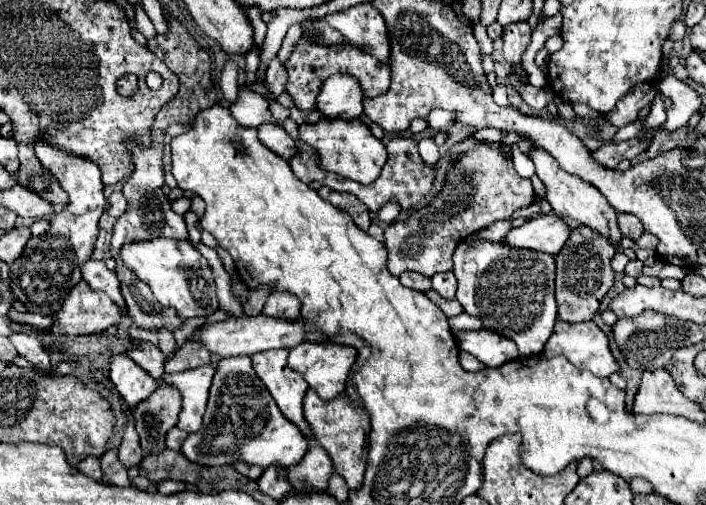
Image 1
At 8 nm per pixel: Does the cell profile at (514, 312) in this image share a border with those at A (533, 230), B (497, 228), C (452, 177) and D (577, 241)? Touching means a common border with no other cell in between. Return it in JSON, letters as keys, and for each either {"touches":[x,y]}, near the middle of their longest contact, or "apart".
{"A":{"touches":[527,248]},"B":{"touches":[485,239]},"C":{"touches":[454,249]},"D":{"touches":[554,287]}}

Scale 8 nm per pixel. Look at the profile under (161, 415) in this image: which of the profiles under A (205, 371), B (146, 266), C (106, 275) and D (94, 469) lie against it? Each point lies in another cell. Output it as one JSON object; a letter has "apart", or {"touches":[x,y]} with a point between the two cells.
{"A":{"touches":[180,396]},"B":"apart","C":"apart","D":"apart"}

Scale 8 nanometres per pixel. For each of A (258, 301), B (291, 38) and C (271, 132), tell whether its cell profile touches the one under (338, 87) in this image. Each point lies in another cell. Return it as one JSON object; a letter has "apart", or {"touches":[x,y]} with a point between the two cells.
{"A":"apart","B":"apart","C":"apart"}

